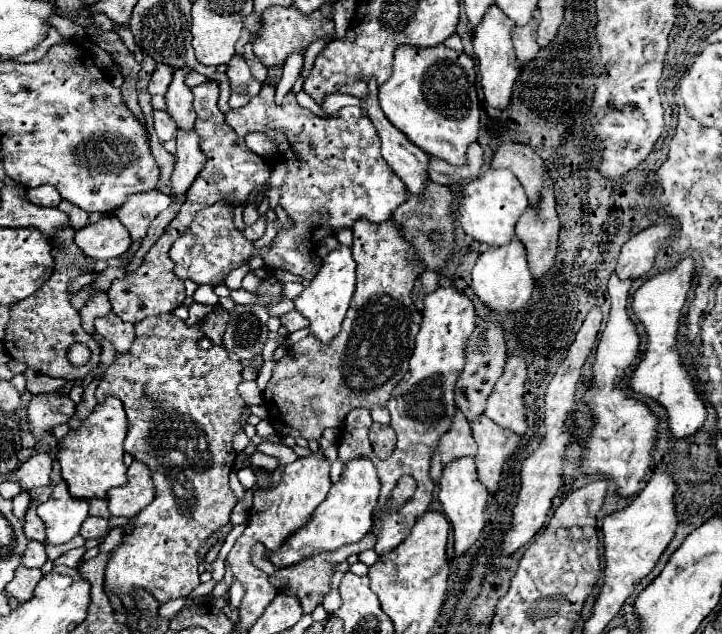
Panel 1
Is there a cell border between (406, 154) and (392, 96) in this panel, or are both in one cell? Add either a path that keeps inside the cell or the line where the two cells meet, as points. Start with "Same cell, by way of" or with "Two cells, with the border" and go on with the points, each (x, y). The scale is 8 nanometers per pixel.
Two cells, with the border (379, 87), (378, 101), (389, 122), (405, 134), (415, 146), (426, 152), (430, 158)

